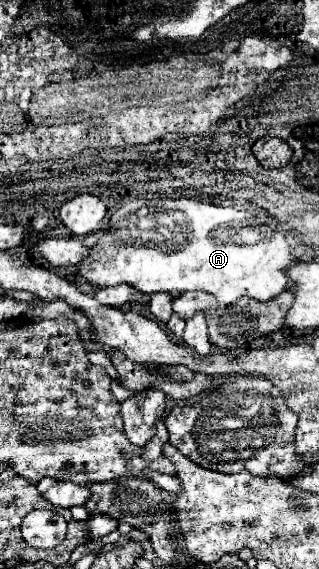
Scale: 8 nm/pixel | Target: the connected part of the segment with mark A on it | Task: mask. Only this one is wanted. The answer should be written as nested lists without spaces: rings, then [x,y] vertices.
[[[126,202],[122,204],[112,216],[110,216],[110,230],[98,240],[98,244],[90,250],[88,258],[82,260],[80,264],[80,274],[96,284],[96,286],[116,286],[120,282],[126,282],[126,284],[132,284],[136,290],[140,292],[148,292],[148,294],[154,294],[154,292],[170,292],[170,294],[182,294],[182,292],[188,292],[188,290],[204,290],[204,292],[210,292],[214,294],[220,304],[232,304],[236,302],[238,298],[242,296],[250,296],[250,298],[256,298],[256,300],[270,300],[274,296],[278,296],[280,292],[284,292],[288,286],[292,286],[292,280],[288,280],[288,274],[286,270],[292,266],[292,262],[296,262],[296,248],[294,248],[294,240],[290,234],[284,234],[280,230],[272,230],[268,228],[268,224],[262,224],[260,218],[250,212],[250,210],[244,210],[244,212],[234,212],[234,206],[218,206],[218,204],[208,204],[208,206],[188,206],[188,202]]]

